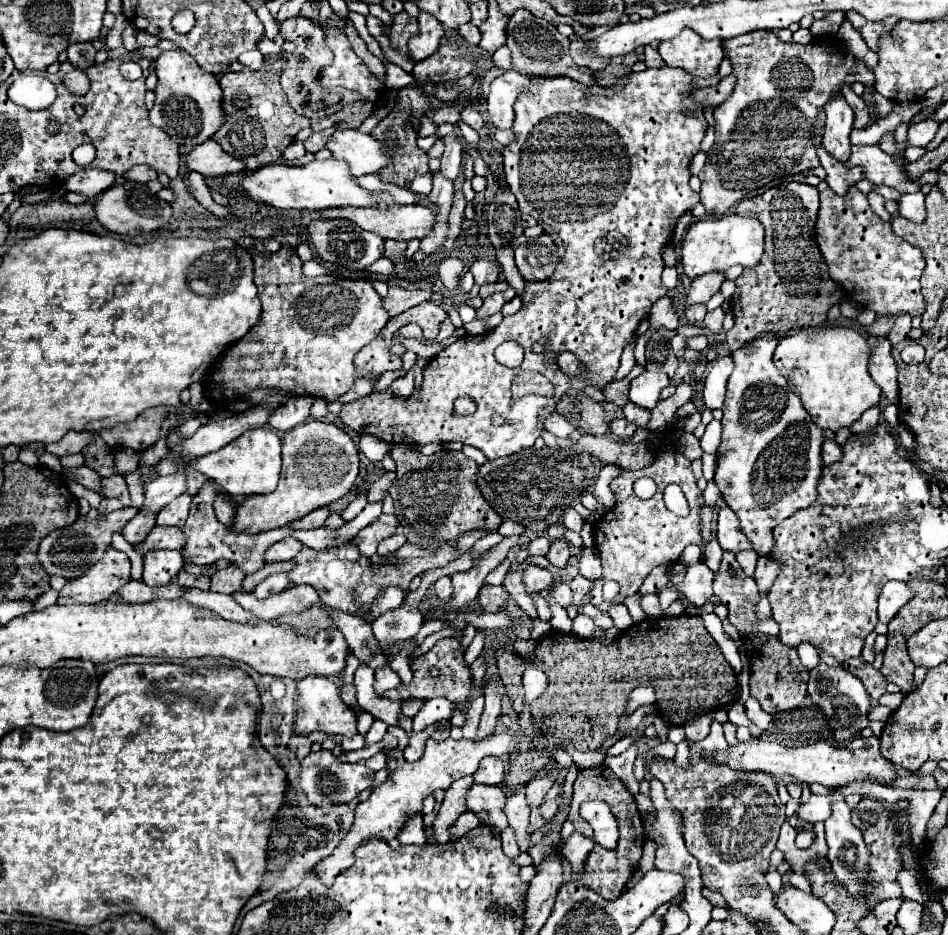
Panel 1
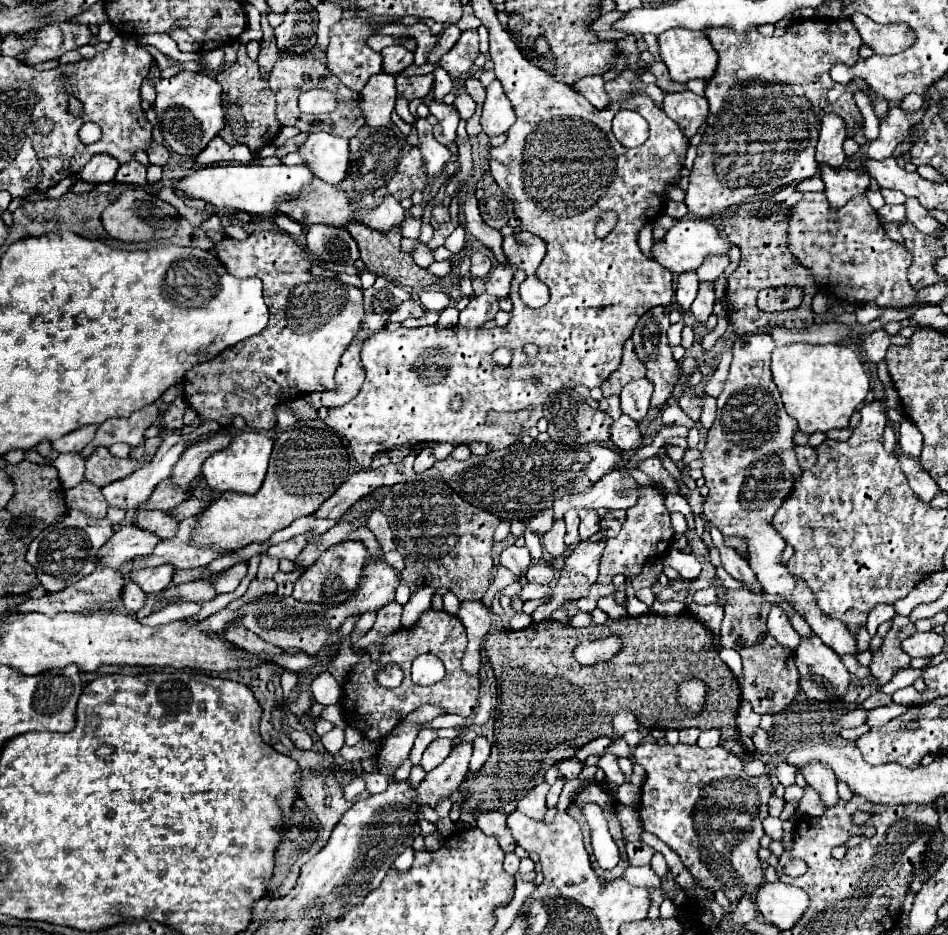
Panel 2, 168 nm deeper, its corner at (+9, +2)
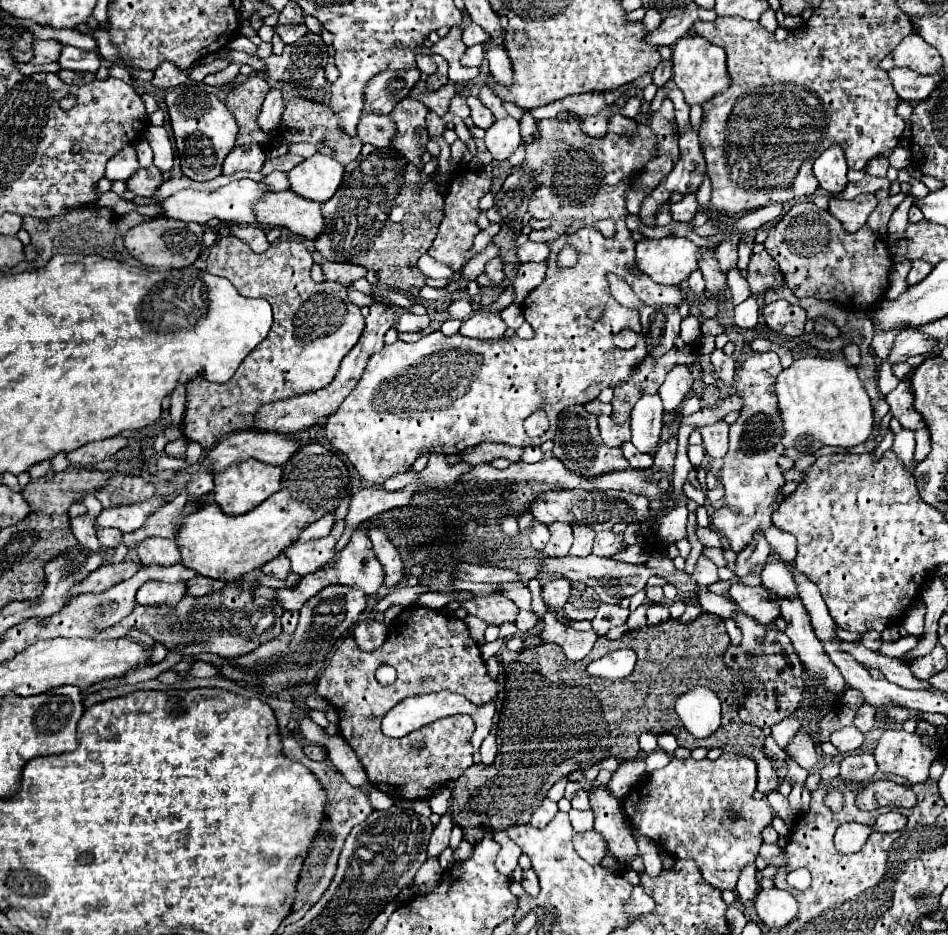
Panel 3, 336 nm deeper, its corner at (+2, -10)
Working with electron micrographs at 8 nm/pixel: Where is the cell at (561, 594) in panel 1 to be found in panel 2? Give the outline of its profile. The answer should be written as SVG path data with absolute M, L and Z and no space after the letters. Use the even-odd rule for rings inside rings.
M526 583L520 593L518 599L522 601L530 601L530 599L544 599L550 595L550 587L548 585L538 585L538 583Z

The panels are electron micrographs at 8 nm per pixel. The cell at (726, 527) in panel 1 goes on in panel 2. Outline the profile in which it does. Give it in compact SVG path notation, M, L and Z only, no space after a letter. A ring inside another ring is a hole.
M712 527L712 529L710 529L710 535L712 535L712 541L714 541L716 549L720 551L722 567L726 569L726 573L728 573L730 577L734 577L736 581L746 583L746 585L750 587L750 591L754 591L754 593L764 593L764 589L760 587L760 583L758 583L758 579L756 579L756 573L750 569L748 561L746 561L744 557L740 557L734 549L730 549L730 547L724 545L722 533L720 533L716 527Z

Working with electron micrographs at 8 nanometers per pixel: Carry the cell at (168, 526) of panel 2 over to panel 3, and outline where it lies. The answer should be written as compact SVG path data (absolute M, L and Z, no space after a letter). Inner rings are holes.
M147 537L137 545L141 565L173 565L179 561L179 545L173 539Z

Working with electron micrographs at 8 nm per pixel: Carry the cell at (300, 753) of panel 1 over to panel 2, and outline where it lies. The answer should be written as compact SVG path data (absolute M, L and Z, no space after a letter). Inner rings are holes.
M292 731L290 733L290 739L300 749L310 749L312 747L312 737L306 731Z

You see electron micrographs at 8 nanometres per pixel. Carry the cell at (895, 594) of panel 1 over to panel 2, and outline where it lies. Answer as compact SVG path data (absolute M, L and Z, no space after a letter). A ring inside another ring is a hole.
M878 605L876 609L872 609L870 615L868 615L868 621L866 621L866 629L868 629L870 637L876 635L876 629L878 629L880 623L890 621L892 617L894 617L894 607L892 605Z

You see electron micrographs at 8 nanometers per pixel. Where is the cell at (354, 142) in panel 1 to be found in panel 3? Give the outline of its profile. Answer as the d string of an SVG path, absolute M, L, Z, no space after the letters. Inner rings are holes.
M315 153L289 171L291 191L295 191L301 197L323 203L331 195L335 195L343 181L343 173L343 163L323 153Z

